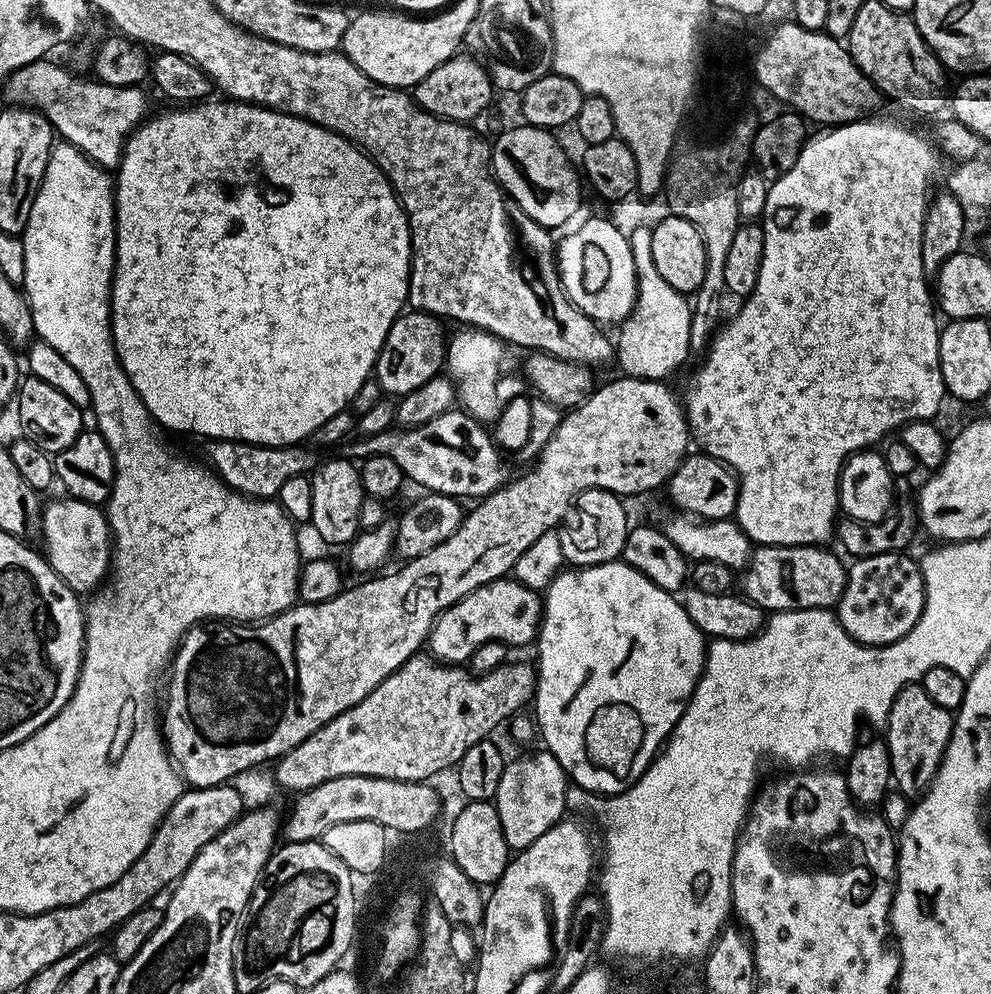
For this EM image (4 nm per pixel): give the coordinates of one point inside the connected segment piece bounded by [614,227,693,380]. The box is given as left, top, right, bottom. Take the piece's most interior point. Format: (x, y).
(654, 340)

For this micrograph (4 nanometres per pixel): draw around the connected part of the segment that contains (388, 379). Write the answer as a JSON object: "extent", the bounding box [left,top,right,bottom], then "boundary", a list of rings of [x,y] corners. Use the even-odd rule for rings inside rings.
{"extent":[374,310,446,398],"boundary":[[[404,310],[397,316],[376,359],[374,379],[380,384],[381,393],[403,398],[430,382],[430,378],[441,375],[446,364],[446,332],[444,336],[443,326],[437,317],[428,312]]]}

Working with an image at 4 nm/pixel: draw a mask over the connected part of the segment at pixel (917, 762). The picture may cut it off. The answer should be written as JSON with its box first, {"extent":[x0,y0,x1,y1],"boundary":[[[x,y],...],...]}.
{"extent":[886,682,953,798],"boundary":[[[918,682],[907,684],[902,691],[894,698],[894,706],[890,706],[890,714],[886,725],[886,743],[890,754],[890,766],[892,767],[892,784],[904,796],[911,798],[923,797],[928,787],[932,784],[932,779],[936,777],[936,772],[940,768],[940,763],[944,757],[946,746],[952,737],[953,713],[946,711],[938,702],[933,702],[930,694]]]}

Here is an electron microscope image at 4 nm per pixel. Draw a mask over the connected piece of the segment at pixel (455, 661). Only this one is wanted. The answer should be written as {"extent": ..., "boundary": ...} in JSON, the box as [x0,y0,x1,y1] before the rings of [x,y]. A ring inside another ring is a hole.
{"extent":[426,578,542,666],"boundary":[[[501,578],[483,584],[478,590],[466,594],[458,602],[454,602],[445,612],[440,613],[432,624],[432,633],[426,641],[431,655],[448,666],[460,666],[471,661],[474,650],[491,640],[509,646],[515,644],[531,645],[540,630],[540,617],[542,615],[542,600],[535,591],[520,584],[515,578]]]}

